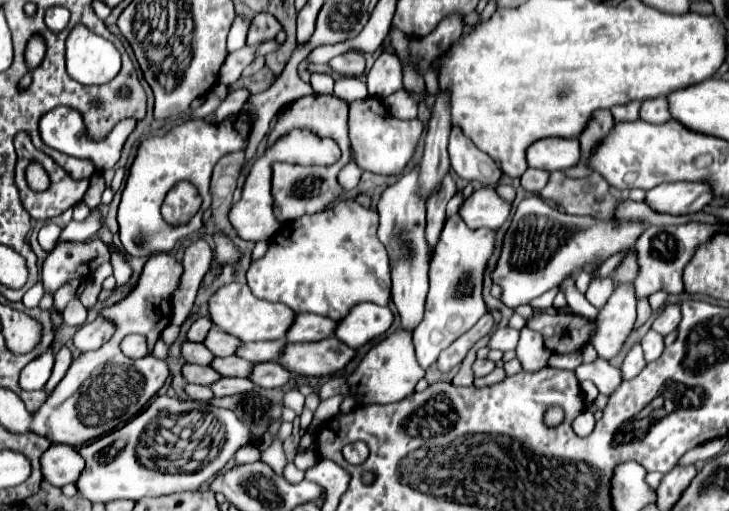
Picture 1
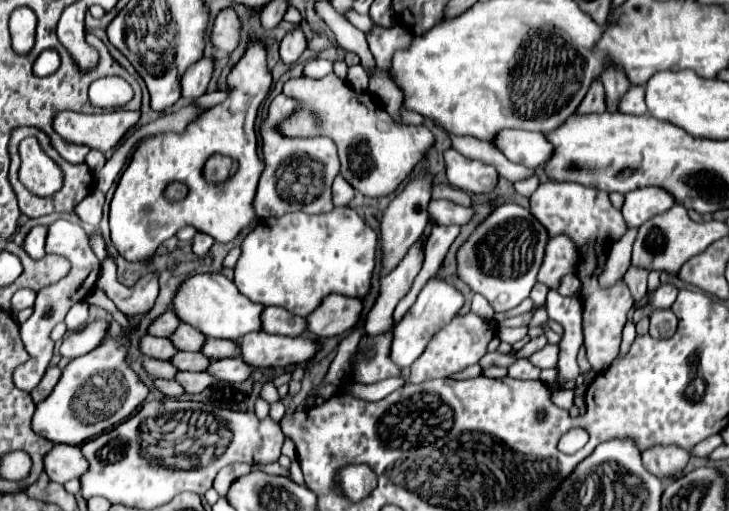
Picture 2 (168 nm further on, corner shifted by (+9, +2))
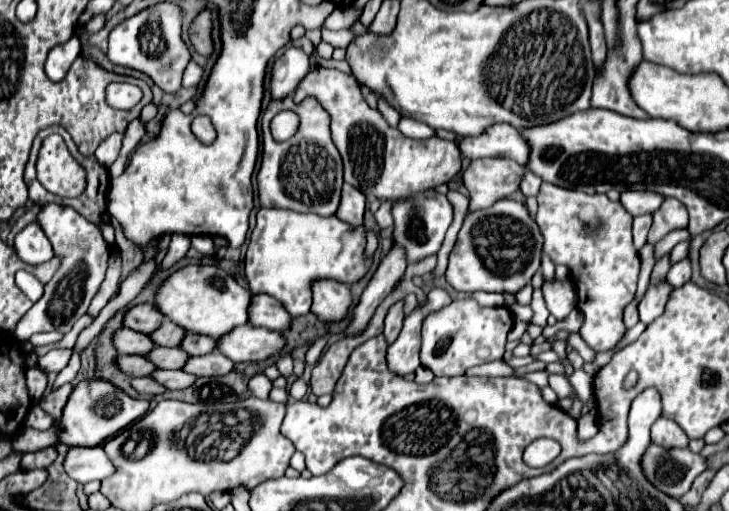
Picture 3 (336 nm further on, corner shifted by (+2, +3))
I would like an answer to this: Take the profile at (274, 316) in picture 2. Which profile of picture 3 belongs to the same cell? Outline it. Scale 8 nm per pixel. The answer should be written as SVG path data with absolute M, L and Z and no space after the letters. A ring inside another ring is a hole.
M261 294L253 296L253 304L249 308L249 324L283 332L291 326L291 314L275 298Z

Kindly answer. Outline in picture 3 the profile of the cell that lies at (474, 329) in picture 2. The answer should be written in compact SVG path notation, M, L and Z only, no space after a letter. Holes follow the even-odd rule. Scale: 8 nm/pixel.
M457 300L433 312L423 324L421 366L429 368L435 376L461 376L467 368L501 360L505 352L507 332L513 328L513 314L501 308L485 308L475 300Z

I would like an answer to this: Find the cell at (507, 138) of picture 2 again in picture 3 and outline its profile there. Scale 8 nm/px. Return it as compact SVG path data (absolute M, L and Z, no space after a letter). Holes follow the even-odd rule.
M495 124L477 138L463 138L459 150L465 158L511 158L521 166L527 166L531 156L529 142L521 136L521 130L511 124Z

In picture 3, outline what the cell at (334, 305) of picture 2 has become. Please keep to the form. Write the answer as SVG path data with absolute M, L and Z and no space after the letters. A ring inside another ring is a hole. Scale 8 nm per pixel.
M317 280L313 284L313 306L311 312L321 322L341 322L353 304L349 286L335 280Z

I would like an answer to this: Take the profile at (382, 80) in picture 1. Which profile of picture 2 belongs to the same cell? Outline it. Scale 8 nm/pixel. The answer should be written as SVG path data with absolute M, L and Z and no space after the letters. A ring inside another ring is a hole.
M372 25L372 29L366 33L366 41L376 59L378 69L388 69L394 51L408 47L412 41L412 33L402 27L384 29L384 27Z

